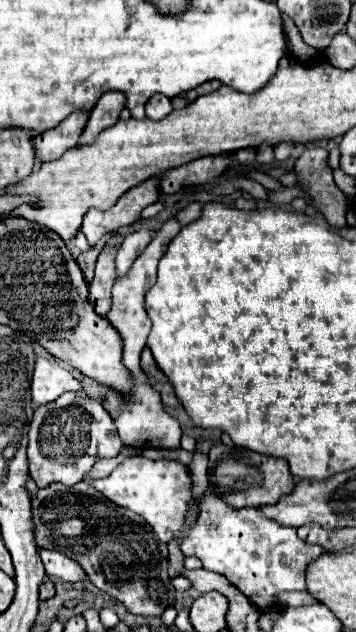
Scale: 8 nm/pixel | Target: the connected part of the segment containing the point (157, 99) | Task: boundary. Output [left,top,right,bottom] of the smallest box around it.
[146,94,172,120]

